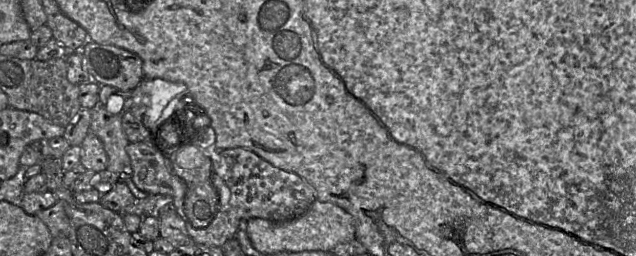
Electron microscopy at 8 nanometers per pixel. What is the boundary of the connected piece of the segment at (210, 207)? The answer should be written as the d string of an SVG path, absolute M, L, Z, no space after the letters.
M206 155L204 164L194 169L179 167L172 161L172 169L185 183L183 203L190 223L199 229L206 228L216 217L220 203L212 183L211 159Z

